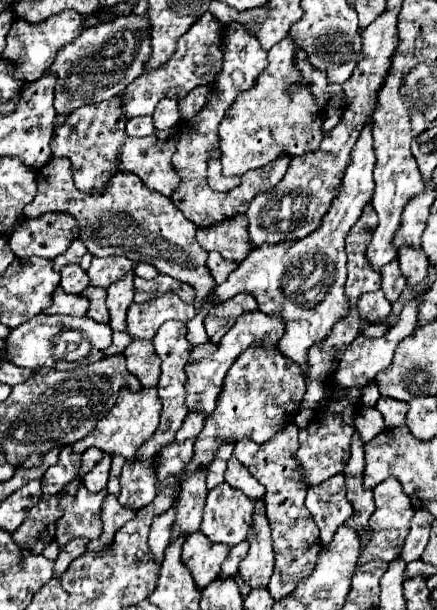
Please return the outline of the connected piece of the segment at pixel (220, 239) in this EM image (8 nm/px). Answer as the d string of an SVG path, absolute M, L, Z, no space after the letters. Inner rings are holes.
M238 214L230 220L224 220L222 224L214 224L210 228L198 230L196 240L202 246L218 246L218 248L222 246L220 252L222 252L224 260L232 260L238 264L252 250L246 214Z

